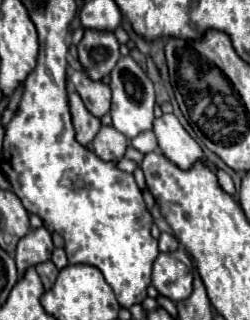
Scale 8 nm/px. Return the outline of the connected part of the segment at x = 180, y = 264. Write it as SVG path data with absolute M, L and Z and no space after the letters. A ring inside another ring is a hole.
M187 251L159 253L153 263L151 283L161 295L173 301L185 301L193 291L193 263Z

